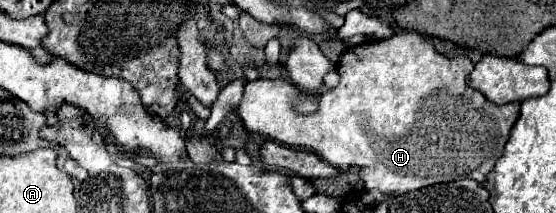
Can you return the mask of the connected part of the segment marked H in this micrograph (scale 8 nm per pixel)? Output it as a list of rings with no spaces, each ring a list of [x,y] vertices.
[[[395,33],[395,37],[387,37],[383,41],[369,41],[369,43],[361,43],[361,45],[355,45],[355,47],[349,47],[341,59],[337,61],[337,71],[341,75],[341,81],[335,89],[329,89],[325,93],[319,93],[319,97],[315,95],[313,99],[317,101],[317,111],[315,113],[309,113],[309,115],[301,115],[295,107],[293,107],[293,101],[299,99],[303,93],[299,93],[299,87],[295,87],[293,83],[289,81],[283,81],[283,79],[257,79],[257,81],[251,81],[247,87],[245,87],[245,95],[243,95],[243,101],[239,103],[239,115],[241,115],[241,121],[245,125],[245,129],[249,131],[257,131],[261,133],[263,137],[267,139],[273,139],[281,145],[289,145],[289,147],[307,147],[311,149],[313,153],[317,153],[319,157],[323,157],[325,161],[329,161],[331,165],[347,165],[347,167],[353,167],[353,165],[359,165],[363,171],[361,171],[361,177],[365,181],[365,187],[367,189],[375,189],[383,195],[405,195],[405,193],[411,193],[415,189],[423,189],[423,187],[429,187],[429,185],[435,185],[435,183],[449,183],[449,181],[457,181],[457,179],[473,179],[473,181],[479,181],[483,183],[487,173],[493,169],[495,161],[501,157],[503,153],[503,147],[509,139],[509,131],[513,127],[513,123],[517,121],[519,117],[519,103],[505,103],[505,105],[497,105],[497,103],[491,103],[483,93],[471,89],[469,85],[465,85],[465,71],[471,71],[473,69],[473,63],[467,55],[455,55],[455,57],[447,57],[447,55],[441,55],[433,49],[433,45],[429,41],[425,41],[421,35],[417,33]]]

